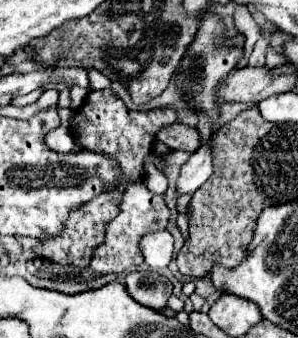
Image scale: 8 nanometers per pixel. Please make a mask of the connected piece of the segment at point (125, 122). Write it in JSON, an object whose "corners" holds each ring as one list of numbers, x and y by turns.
{"corners":[[91,90,81,108,75,112,75,120,71,124,71,132,75,136,75,144,87,150,111,154,123,168,125,176,137,180,143,176,143,160,151,152,155,134,175,122,173,108,151,110,151,112,133,112,129,110,119,96,107,90]]}

